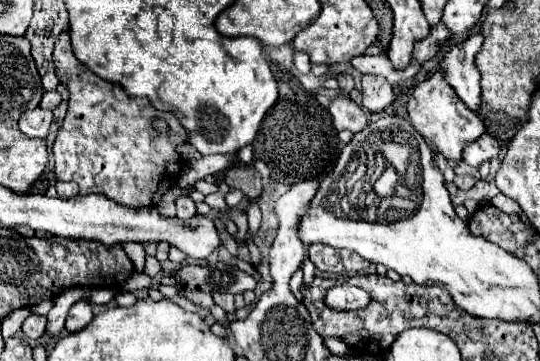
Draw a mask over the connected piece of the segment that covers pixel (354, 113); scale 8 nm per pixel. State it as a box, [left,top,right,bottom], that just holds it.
[328,96,368,133]

